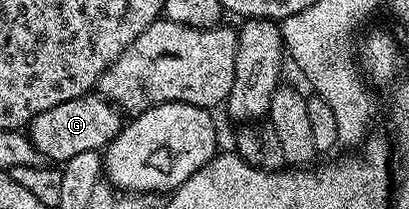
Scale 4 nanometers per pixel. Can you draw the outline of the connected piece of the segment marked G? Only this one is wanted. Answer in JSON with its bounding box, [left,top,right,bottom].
[26,94,122,162]

